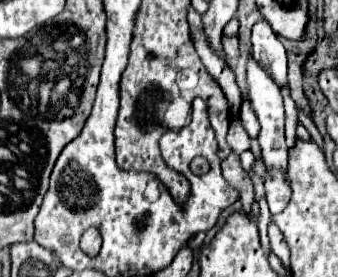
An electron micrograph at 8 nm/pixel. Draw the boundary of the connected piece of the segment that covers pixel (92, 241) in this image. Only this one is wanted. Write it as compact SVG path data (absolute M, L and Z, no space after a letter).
M96 228L87 229L80 239L80 247L87 254L91 255L91 257L95 257L102 245L102 238L99 233L99 230Z

